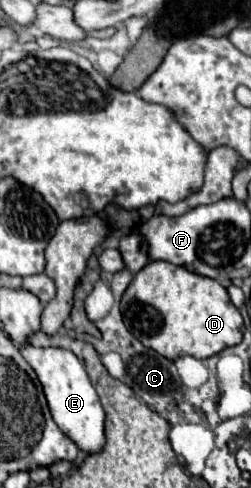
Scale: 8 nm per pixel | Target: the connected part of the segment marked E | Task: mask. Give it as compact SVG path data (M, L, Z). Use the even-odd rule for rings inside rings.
M20 348L20 354L38 374L52 418L58 424L58 428L66 436L70 436L80 450L88 454L100 452L100 448L104 446L104 410L78 358L64 348Z

